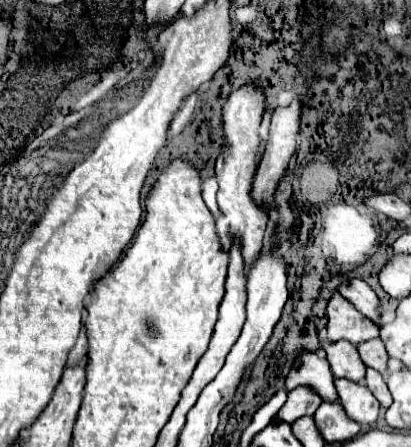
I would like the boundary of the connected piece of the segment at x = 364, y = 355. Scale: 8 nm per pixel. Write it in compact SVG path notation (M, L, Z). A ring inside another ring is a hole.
M381 338L361 342L361 346L357 346L357 350L359 350L359 356L365 362L365 366L371 366L377 372L385 374L385 370L387 370L387 350L385 350Z

